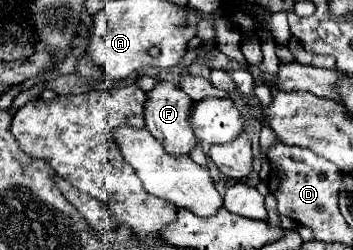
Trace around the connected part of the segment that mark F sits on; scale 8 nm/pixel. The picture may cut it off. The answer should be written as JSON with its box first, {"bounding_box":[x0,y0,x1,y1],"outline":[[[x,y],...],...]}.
{"bounding_box":[145,83,197,157],"outline":[[[157,83],[153,91],[149,91],[149,101],[145,103],[145,123],[149,133],[165,147],[165,151],[173,157],[189,155],[197,145],[197,135],[191,129],[191,115],[193,115],[193,101],[173,83]]]}

